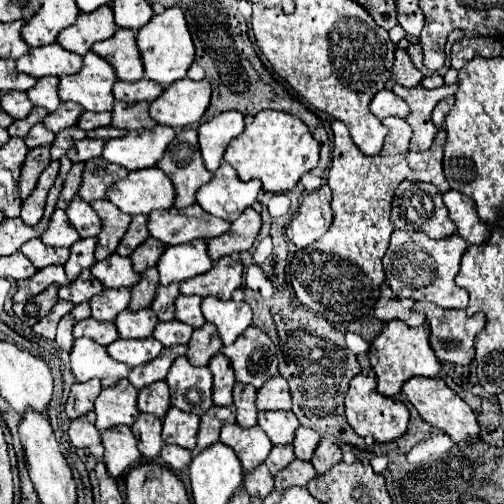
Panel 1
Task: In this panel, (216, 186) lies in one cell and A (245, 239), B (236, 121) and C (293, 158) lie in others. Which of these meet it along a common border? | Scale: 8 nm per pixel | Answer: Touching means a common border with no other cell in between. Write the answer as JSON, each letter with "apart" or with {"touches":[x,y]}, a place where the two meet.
{"A":{"touches":[240,214]},"B":{"touches":[218,166]},"C":{"touches":[240,176]}}

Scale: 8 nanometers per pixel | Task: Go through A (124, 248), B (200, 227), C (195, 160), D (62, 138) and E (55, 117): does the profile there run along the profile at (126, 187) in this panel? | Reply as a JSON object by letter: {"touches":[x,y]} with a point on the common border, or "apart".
{"A":{"touches":[140,213]},"B":{"touches":[160,209]},"C":{"touches":[169,182]},"D":"apart","E":"apart"}

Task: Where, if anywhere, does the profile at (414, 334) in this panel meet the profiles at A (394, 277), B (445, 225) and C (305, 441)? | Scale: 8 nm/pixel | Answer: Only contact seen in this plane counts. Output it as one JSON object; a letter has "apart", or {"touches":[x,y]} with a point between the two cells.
{"A":"apart","B":"apart","C":"apart"}

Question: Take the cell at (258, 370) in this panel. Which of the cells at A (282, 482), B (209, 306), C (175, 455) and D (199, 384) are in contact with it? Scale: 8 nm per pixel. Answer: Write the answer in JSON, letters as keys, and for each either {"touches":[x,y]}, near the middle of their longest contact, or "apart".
{"A":"apart","B":{"touches":[238,336]},"C":"apart","D":"apart"}

